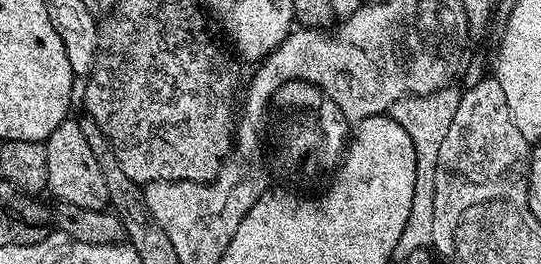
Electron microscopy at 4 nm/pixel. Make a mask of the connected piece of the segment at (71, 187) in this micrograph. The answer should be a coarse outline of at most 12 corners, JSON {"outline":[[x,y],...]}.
{"outline":[[80,120],[43,144],[47,189],[75,207],[109,205],[107,179]]}

